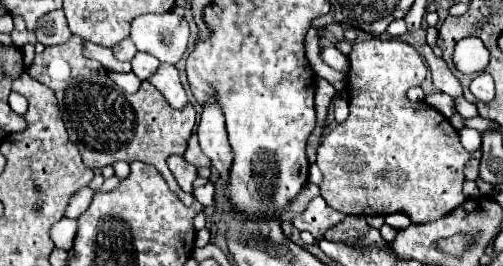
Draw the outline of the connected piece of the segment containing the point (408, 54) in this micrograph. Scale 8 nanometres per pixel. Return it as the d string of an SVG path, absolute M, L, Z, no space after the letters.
M368 39L360 41L350 51L350 69L346 79L350 115L344 123L336 125L328 135L324 135L318 147L316 165L320 167L324 181L320 183L320 195L328 205L346 215L373 216L406 213L412 223L434 221L440 215L456 209L466 201L462 193L464 165L470 153L462 147L458 131L450 121L426 105L424 101L410 101L408 89L426 79L426 63L420 53L402 39Z

